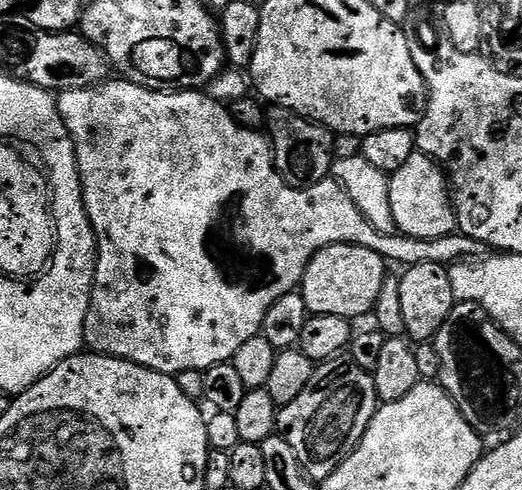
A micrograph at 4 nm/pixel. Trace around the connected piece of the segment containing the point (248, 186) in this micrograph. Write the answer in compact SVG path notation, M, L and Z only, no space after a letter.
M112 78L89 88L59 93L56 105L62 122L66 122L76 144L84 205L90 214L90 222L96 235L96 281L92 284L92 301L84 323L84 342L93 353L101 356L117 356L138 366L146 366L150 370L158 370L162 374L175 377L182 370L205 372L210 366L227 364L234 354L238 354L238 349L245 342L250 342L250 338L260 335L266 310L270 310L270 306L274 306L274 302L278 302L282 294L290 294L299 289L300 282L306 274L306 266L310 266L314 254L335 244L362 246L366 250L374 250L374 254L378 254L386 262L401 260L401 265L410 268L419 264L451 266L460 261L483 260L489 255L490 249L487 244L459 231L429 240L401 236L396 232L382 234L382 230L374 230L374 226L366 222L362 210L354 206L354 198L350 198L350 194L346 194L346 190L334 178L318 182L312 188L290 187L276 171L276 159L272 157L272 141L267 135L254 128L244 128L221 101L212 99L211 95L203 91L155 92L131 84L123 78Z

